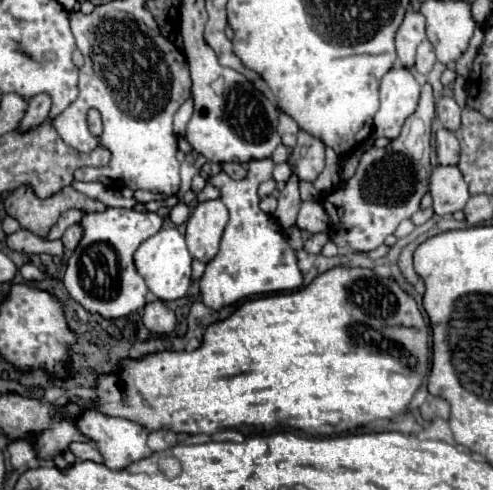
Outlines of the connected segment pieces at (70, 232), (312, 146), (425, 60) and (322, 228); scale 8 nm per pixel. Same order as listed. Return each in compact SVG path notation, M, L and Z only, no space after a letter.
M74 224L74 226L70 226L70 228L64 232L62 244L64 244L68 250L74 250L74 248L78 246L80 238L82 238L82 228L80 228L80 224Z
M304 130L298 132L298 144L292 148L288 162L300 180L314 182L324 170L324 142Z
M424 40L420 46L418 46L418 54L416 54L416 62L414 62L414 70L420 72L420 74L428 74L432 70L436 62L436 54L434 54L434 48L428 40Z
M302 202L296 226L310 234L328 232L328 214L324 212L324 208L320 208L318 202Z

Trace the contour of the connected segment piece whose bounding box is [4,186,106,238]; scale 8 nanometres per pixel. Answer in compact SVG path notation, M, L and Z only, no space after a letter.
M72 186L62 188L60 192L52 194L46 200L34 196L30 188L18 188L12 192L4 202L6 214L16 218L22 228L30 230L32 234L46 238L50 228L58 222L60 214L70 208L78 208L82 212L104 212L106 206L94 198L88 198L76 192Z

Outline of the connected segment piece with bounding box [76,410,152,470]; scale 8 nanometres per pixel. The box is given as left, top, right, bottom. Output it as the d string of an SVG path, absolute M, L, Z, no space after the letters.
M86 410L78 418L76 426L84 436L88 436L98 446L98 450L104 458L104 466L108 466L110 470L124 470L132 462L152 454L152 450L146 446L148 432L142 426L138 426L136 422L130 422L130 420L124 420L124 418L110 418L110 416L96 412L96 410Z

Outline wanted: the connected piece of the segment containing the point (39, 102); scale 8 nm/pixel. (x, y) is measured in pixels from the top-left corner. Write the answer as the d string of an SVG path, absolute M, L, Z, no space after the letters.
M38 94L38 96L30 98L26 116L24 116L22 124L20 124L20 130L36 128L42 122L46 122L48 120L48 112L50 112L50 106L52 106L52 98L48 94Z

